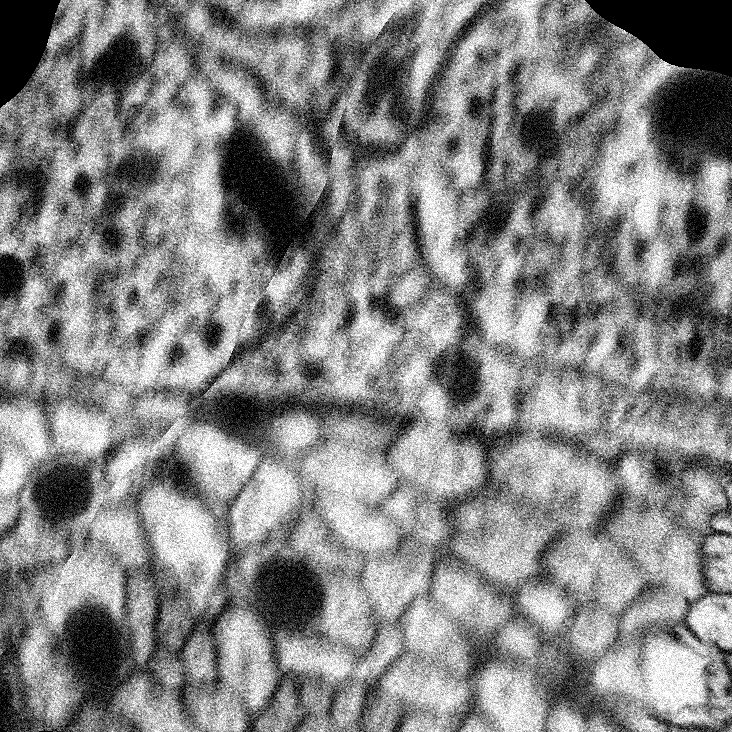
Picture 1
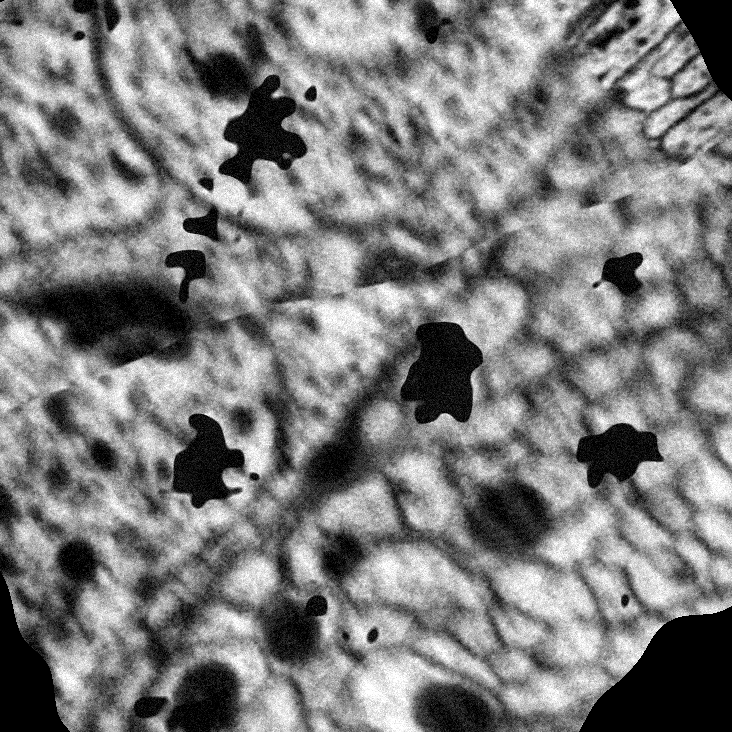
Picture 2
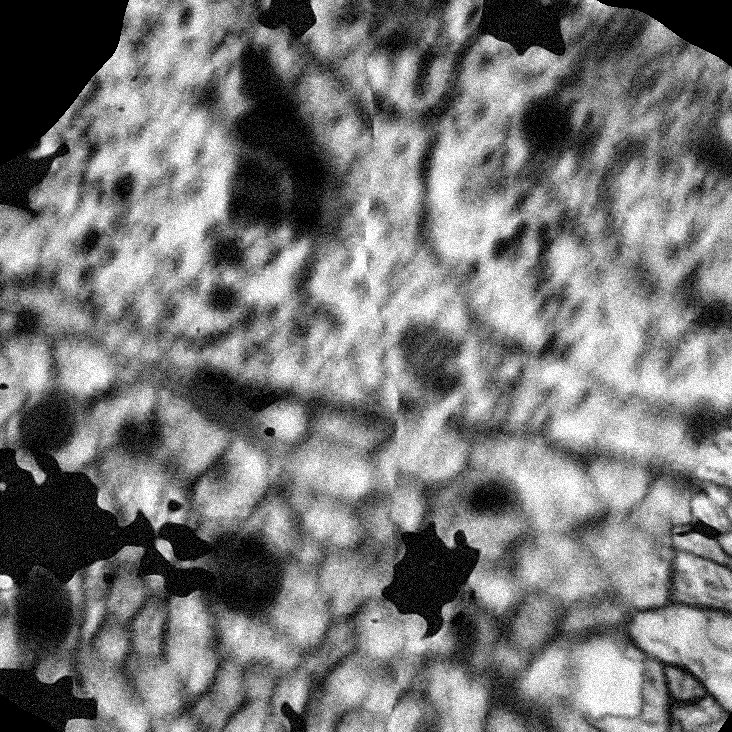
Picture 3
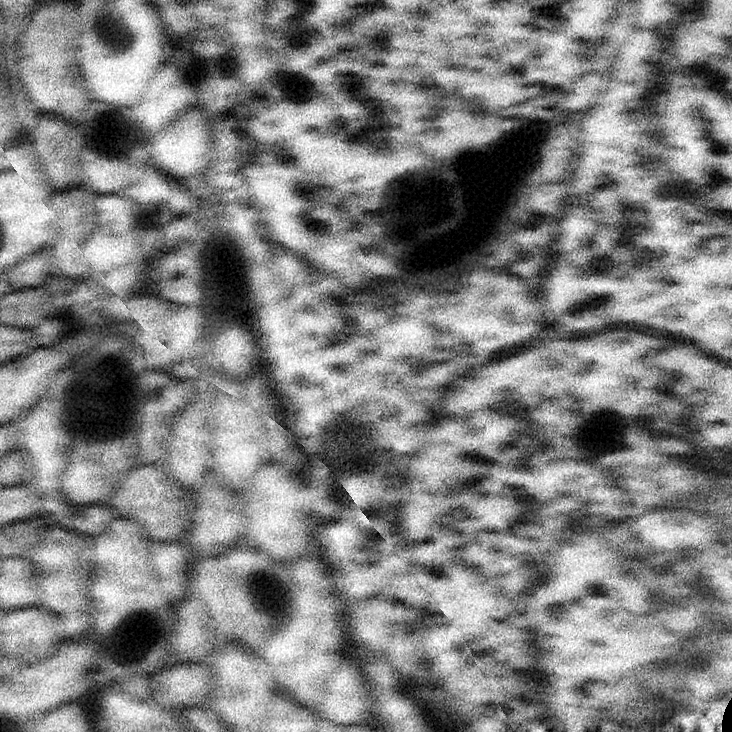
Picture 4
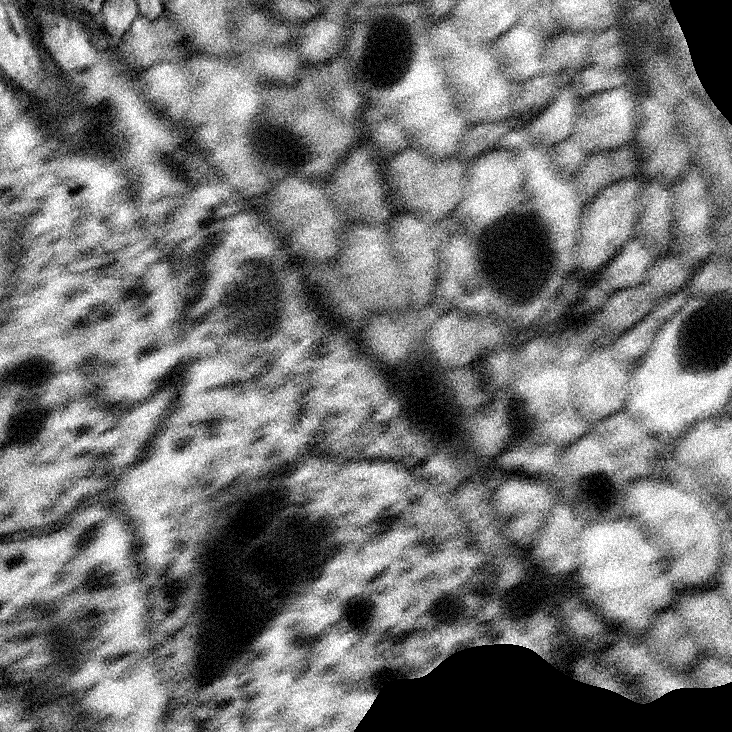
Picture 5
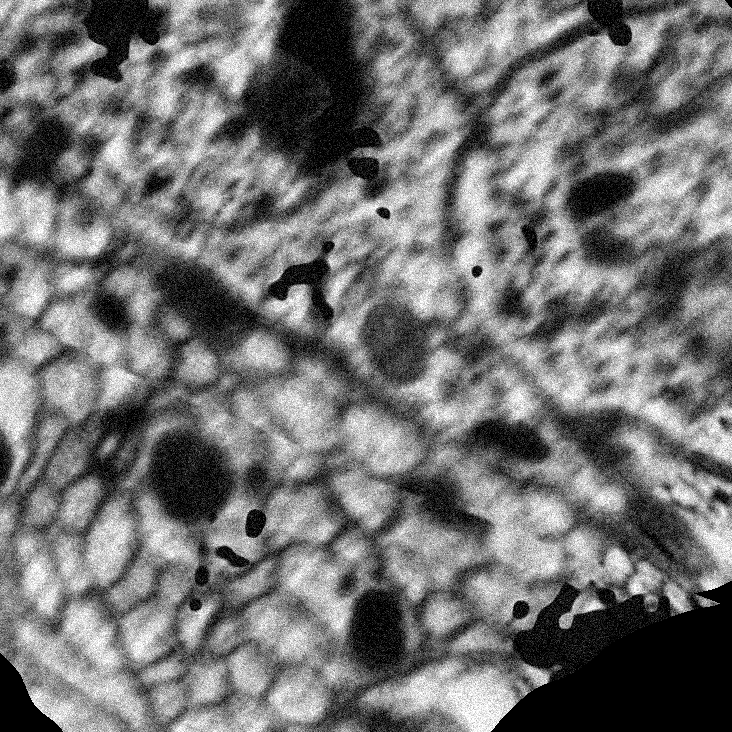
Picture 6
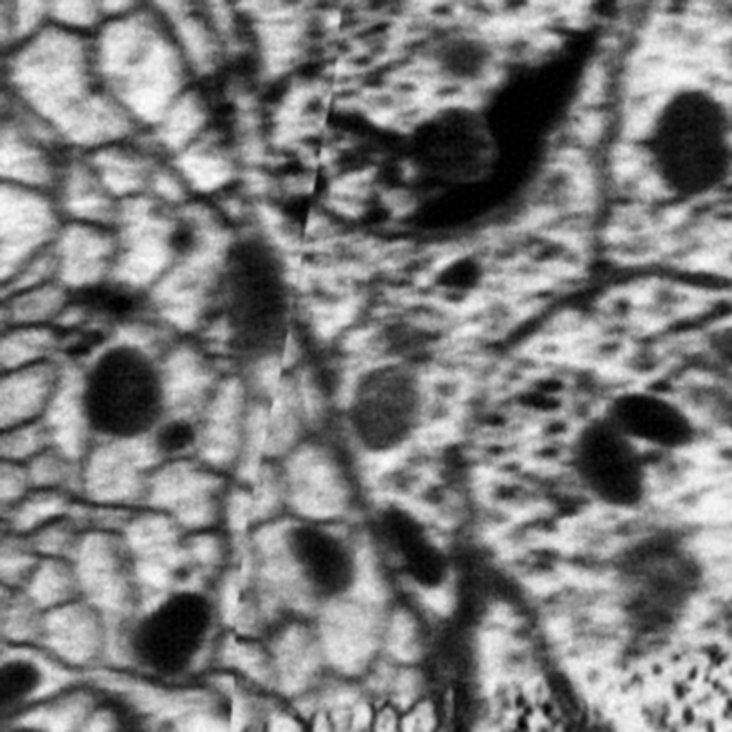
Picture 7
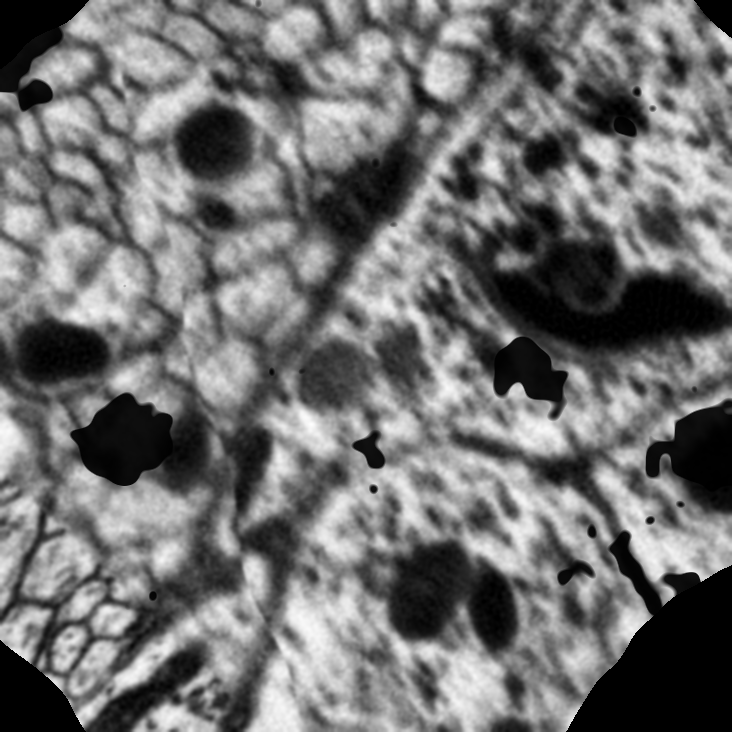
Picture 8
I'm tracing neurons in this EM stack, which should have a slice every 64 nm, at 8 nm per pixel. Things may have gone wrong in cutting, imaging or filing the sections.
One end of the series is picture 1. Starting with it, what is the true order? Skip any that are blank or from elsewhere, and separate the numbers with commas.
1, 2, 3, 4, 5, 6, 7, 8

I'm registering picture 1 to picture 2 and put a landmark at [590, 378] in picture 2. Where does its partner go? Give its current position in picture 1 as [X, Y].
[450, 584]

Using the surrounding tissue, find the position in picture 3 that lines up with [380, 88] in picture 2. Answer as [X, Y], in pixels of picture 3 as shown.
[601, 269]

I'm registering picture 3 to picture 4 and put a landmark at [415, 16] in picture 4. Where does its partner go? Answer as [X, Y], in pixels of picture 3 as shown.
[90, 106]

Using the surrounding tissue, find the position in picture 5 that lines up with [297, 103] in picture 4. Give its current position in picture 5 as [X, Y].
[436, 599]

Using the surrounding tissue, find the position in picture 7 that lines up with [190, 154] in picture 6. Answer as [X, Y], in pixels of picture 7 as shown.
[346, 132]

